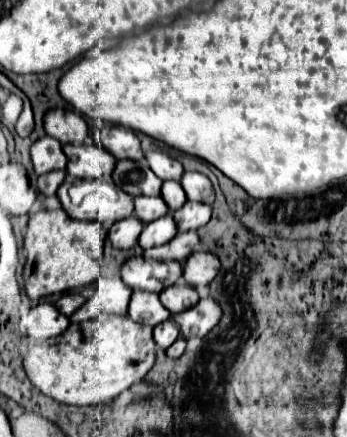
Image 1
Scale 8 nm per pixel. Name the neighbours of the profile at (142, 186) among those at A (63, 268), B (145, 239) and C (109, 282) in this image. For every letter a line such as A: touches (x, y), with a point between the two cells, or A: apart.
A: apart
B: apart
C: apart

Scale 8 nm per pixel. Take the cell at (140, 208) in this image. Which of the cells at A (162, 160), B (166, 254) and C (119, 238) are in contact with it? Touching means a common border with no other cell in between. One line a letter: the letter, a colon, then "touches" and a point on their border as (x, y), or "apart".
A: apart
B: apart
C: touches (138, 219)

